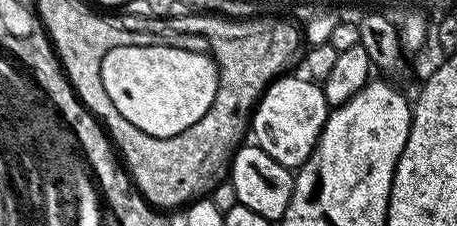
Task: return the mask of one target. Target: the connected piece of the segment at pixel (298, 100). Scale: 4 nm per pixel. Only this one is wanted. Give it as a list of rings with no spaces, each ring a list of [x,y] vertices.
[[[280,75],[271,81],[266,92],[255,105],[250,131],[255,132],[254,143],[269,158],[281,162],[281,166],[297,170],[309,159],[327,121],[329,105],[322,87],[310,78]]]

